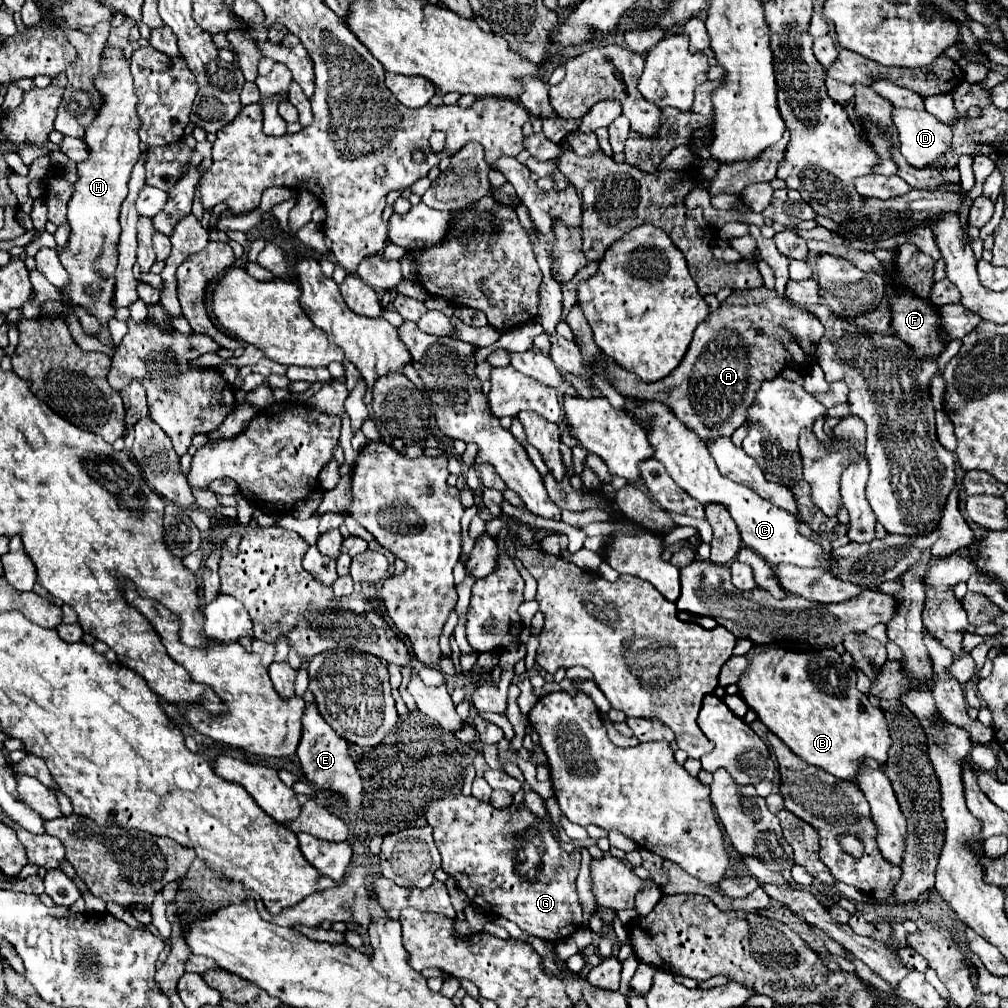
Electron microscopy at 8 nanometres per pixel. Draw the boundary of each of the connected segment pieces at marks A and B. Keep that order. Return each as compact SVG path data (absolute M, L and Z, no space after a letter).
M750 289L734 291L718 311L710 313L704 323L698 325L682 363L664 379L644 383L638 375L624 371L610 357L604 359L608 361L604 363L604 373L596 375L610 379L612 385L626 397L666 403L702 441L718 435L730 437L740 425L744 425L746 409L754 401L760 385L770 381L776 371L784 369L788 353L788 365L814 361L814 347L822 333L822 323L794 305L750 305Z
M762 647L750 661L746 673L738 681L740 697L752 707L758 719L780 737L800 759L822 767L826 773L842 781L854 781L858 767L868 759L876 759L884 769L892 737L886 725L884 711L870 705L868 697L856 687L856 673L834 649L812 649L808 653L788 651L782 647Z

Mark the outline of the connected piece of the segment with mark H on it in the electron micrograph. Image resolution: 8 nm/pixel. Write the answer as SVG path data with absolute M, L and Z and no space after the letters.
M102 49L100 73L94 77L94 87L102 93L102 109L98 109L94 123L86 127L86 135L82 137L88 149L88 159L78 163L78 181L72 185L74 193L68 203L70 237L60 251L60 263L68 271L70 281L66 287L60 287L60 293L64 303L84 307L104 325L104 331L96 333L96 339L108 345L112 341L108 321L114 319L116 313L116 309L110 307L110 299L114 299L114 267L118 261L118 215L120 205L128 195L132 167L138 163L142 151L138 139L140 119L136 113L138 97L134 93L130 59L124 57L122 49Z

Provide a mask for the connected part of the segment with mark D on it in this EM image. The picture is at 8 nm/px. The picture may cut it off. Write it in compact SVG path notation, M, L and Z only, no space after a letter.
M892 109L892 121L898 129L900 151L908 163L922 169L932 159L940 159L952 139L952 131L948 125L940 123L926 109Z

